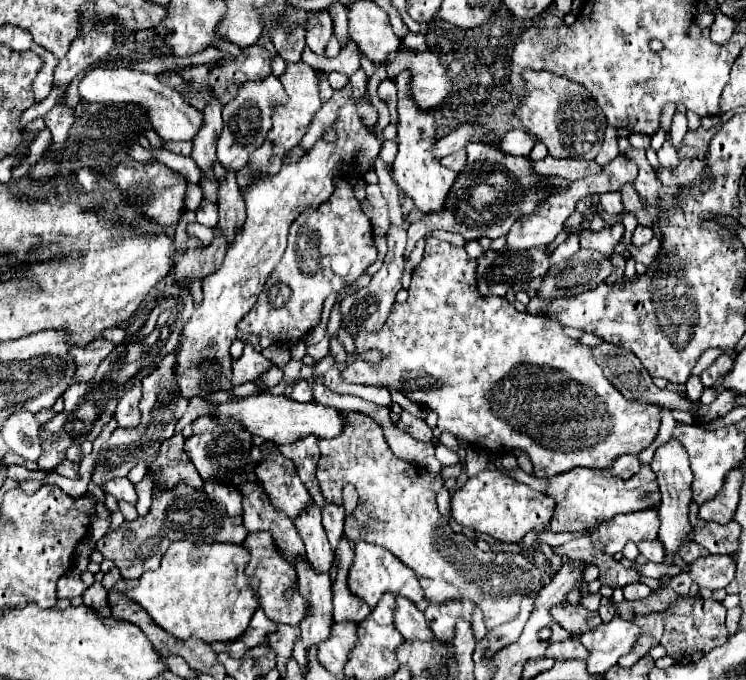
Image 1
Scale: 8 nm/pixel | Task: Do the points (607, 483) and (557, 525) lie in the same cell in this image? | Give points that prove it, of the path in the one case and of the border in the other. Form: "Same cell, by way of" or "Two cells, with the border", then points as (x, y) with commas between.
Same cell, by way of (590, 482), (558, 526)

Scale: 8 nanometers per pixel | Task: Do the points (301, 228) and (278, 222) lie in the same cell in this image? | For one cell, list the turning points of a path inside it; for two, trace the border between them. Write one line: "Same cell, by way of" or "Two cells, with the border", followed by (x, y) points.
Two cells, with the border (269, 276), (275, 271), (286, 250), (291, 224), (305, 210), (316, 208), (319, 204), (326, 202), (333, 193), (334, 185)

